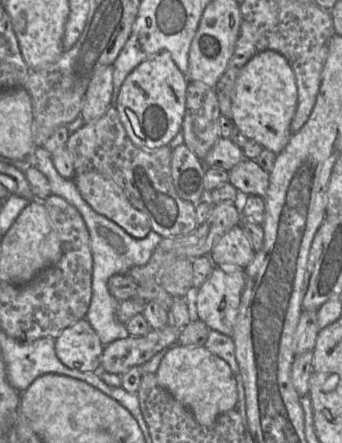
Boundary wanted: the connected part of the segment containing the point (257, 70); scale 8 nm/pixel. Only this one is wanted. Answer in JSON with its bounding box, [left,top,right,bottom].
[232,50,297,154]

